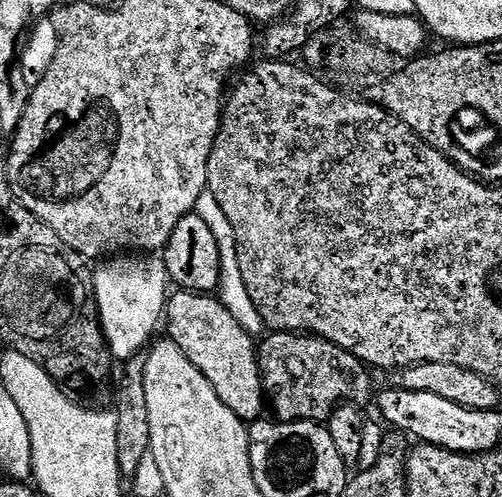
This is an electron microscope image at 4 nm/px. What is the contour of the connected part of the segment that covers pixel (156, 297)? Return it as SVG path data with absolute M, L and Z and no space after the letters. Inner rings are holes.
M117 255L98 265L101 266L97 270L94 268L91 273L95 317L104 333L108 352L114 353L119 362L125 363L130 357L140 354L154 340L153 332L166 316L165 288L171 285L169 273L165 270L164 260L157 255Z

